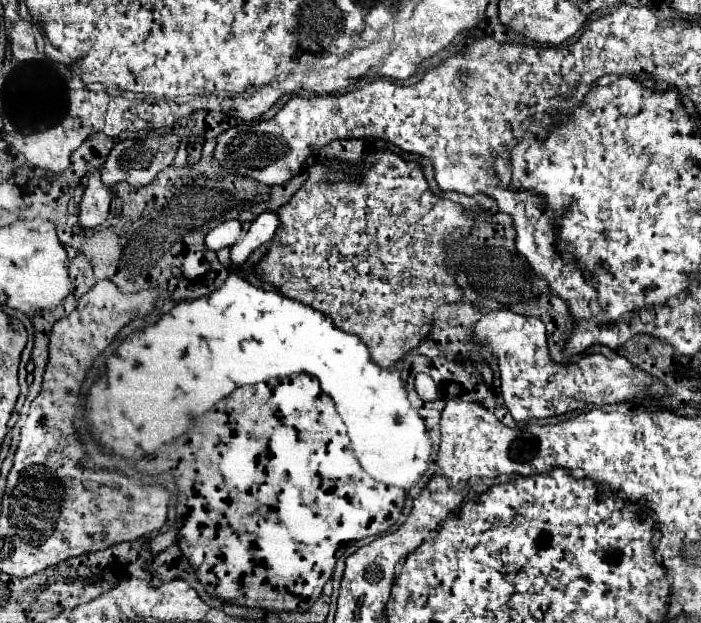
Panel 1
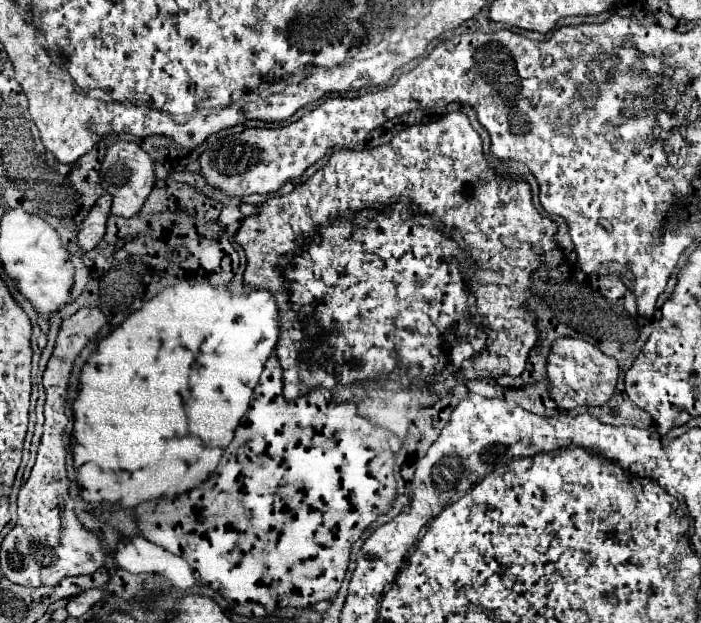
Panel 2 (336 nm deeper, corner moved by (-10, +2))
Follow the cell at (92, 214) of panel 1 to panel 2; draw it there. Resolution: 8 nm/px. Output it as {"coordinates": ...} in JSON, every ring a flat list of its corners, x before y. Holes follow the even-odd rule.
{"coordinates":[[102,194,98,198,98,202,92,206,86,220,82,222,82,228,80,228,80,234,78,234,78,246,82,250,88,252,102,240,102,236,106,232,106,220,110,216,110,204,112,204,112,196]]}

